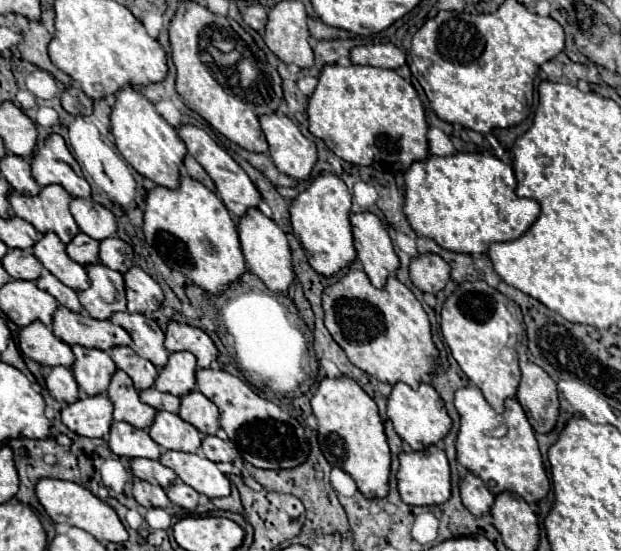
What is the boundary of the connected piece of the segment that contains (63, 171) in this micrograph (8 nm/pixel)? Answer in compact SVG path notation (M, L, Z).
M35 154L31 168L33 168L33 178L39 186L59 184L75 198L89 198L91 194L91 188L83 176L77 176L69 164L53 160L47 154Z

